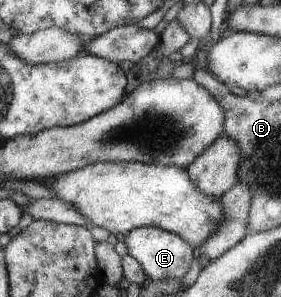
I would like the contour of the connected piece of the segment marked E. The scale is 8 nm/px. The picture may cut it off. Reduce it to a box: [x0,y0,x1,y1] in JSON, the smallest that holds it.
[124,226,193,281]

